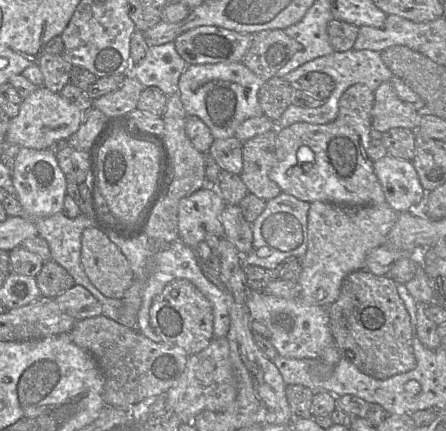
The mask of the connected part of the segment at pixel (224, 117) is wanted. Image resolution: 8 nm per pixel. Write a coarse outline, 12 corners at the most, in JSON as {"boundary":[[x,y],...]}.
{"boundary":[[243,62],[190,64],[179,79],[188,116],[214,139],[264,112],[265,80]]}

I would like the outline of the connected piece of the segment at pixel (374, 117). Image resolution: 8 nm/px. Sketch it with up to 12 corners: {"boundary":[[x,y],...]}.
{"boundary":[[389,81],[374,91],[372,129],[418,129],[420,113]]}

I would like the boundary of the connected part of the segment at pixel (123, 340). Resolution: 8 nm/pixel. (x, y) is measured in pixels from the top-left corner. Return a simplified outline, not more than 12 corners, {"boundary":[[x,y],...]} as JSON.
{"boundary":[[102,315],[69,336],[98,363],[105,406],[165,394],[189,356]]}

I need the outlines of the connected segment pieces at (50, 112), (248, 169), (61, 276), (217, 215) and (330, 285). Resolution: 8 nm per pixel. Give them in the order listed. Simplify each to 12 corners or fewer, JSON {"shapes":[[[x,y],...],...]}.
{"shapes":[[[39,86],[6,139],[47,150],[75,133],[83,103]],[[277,128],[242,144],[240,178],[265,201],[282,192],[269,171],[283,158]],[[53,259],[35,278],[43,298],[54,299],[75,285]],[[208,181],[178,205],[178,239],[223,237],[225,205]],[[310,203],[297,280],[306,304],[329,307],[364,269],[398,213]]]}

